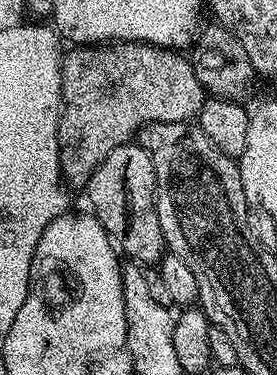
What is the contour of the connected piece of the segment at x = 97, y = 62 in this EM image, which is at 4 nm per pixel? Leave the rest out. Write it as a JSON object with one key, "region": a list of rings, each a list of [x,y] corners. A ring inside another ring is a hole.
{"region":[[[139,41],[105,43],[100,47],[73,47],[69,50],[64,54],[61,67],[62,78],[67,79],[67,100],[61,110],[61,126],[57,134],[61,148],[61,175],[70,186],[84,186],[97,165],[115,147],[128,142],[151,122],[189,121],[200,114],[207,99],[205,88],[193,70],[193,62],[184,52]]]}

